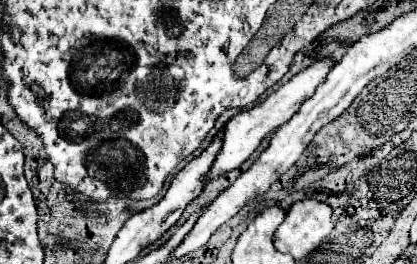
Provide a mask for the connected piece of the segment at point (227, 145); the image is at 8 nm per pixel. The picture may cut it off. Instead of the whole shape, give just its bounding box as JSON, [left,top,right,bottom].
[204,58,332,184]

